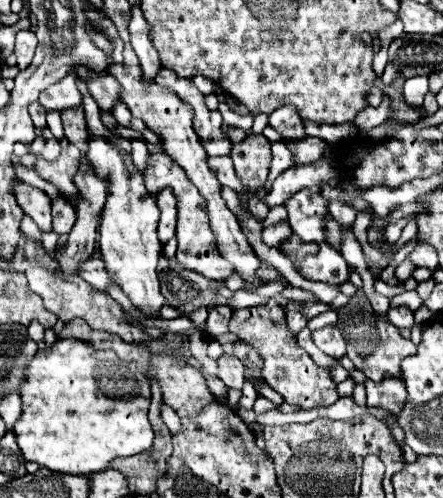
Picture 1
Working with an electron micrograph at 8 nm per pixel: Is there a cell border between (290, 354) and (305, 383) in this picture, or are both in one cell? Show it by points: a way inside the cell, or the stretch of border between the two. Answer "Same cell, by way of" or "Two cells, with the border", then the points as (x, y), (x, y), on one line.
Same cell, by way of (297, 369)

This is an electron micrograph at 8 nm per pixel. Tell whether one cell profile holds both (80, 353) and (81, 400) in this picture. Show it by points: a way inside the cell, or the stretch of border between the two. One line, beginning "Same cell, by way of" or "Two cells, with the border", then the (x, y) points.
Same cell, by way of (65, 379), (69, 391)

